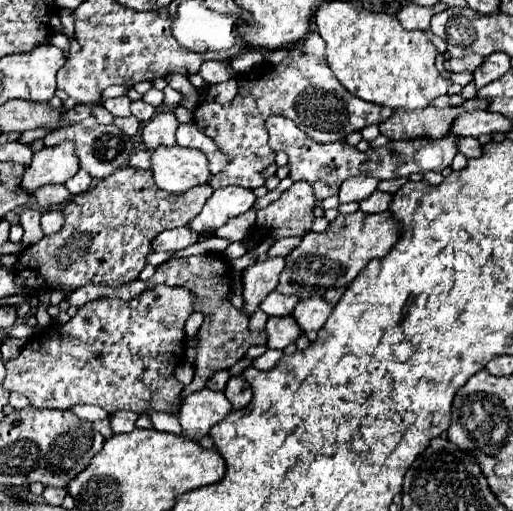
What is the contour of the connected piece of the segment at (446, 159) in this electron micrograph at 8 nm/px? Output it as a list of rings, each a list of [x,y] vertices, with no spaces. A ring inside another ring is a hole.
[[[270,116],[266,120],[266,130],[270,136],[270,148],[276,152],[286,152],[290,158],[290,178],[294,182],[304,180],[314,188],[316,200],[324,200],[328,196],[336,196],[340,184],[350,176],[370,176],[378,180],[392,180],[392,178],[408,178],[410,174],[426,174],[426,172],[442,172],[452,164],[456,156],[456,140],[458,136],[448,134],[444,138],[416,138],[404,142],[388,142],[382,148],[370,148],[368,152],[358,152],[356,148],[348,146],[344,140],[334,144],[318,144],[306,132],[302,132],[292,120],[282,116]]]

